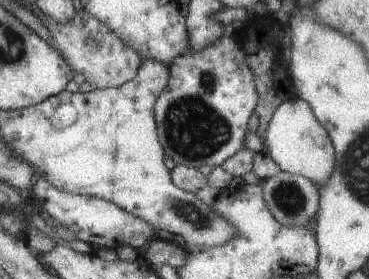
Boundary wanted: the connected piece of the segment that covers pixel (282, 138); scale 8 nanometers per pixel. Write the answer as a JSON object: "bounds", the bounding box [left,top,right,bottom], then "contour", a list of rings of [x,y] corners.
{"bounds":[264,98,335,190],"contour":[[[300,98],[282,103],[274,111],[265,132],[264,148],[264,153],[282,171],[307,178],[319,190],[328,184],[335,169],[335,150],[329,134],[314,116],[311,106]]]}

